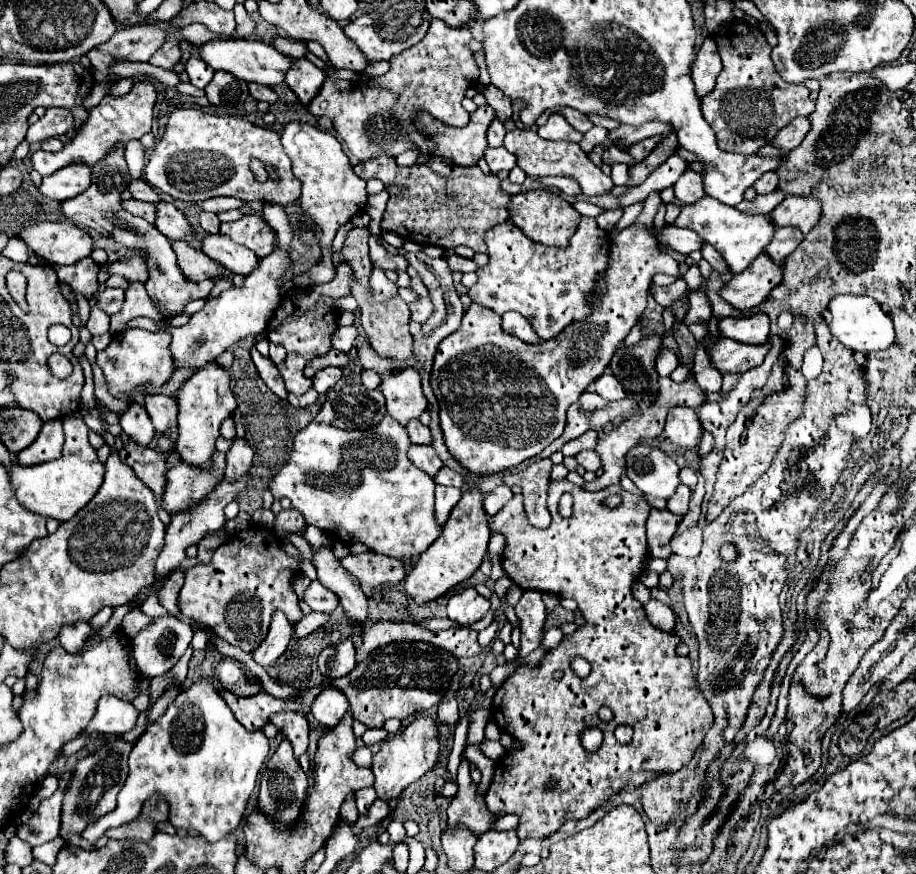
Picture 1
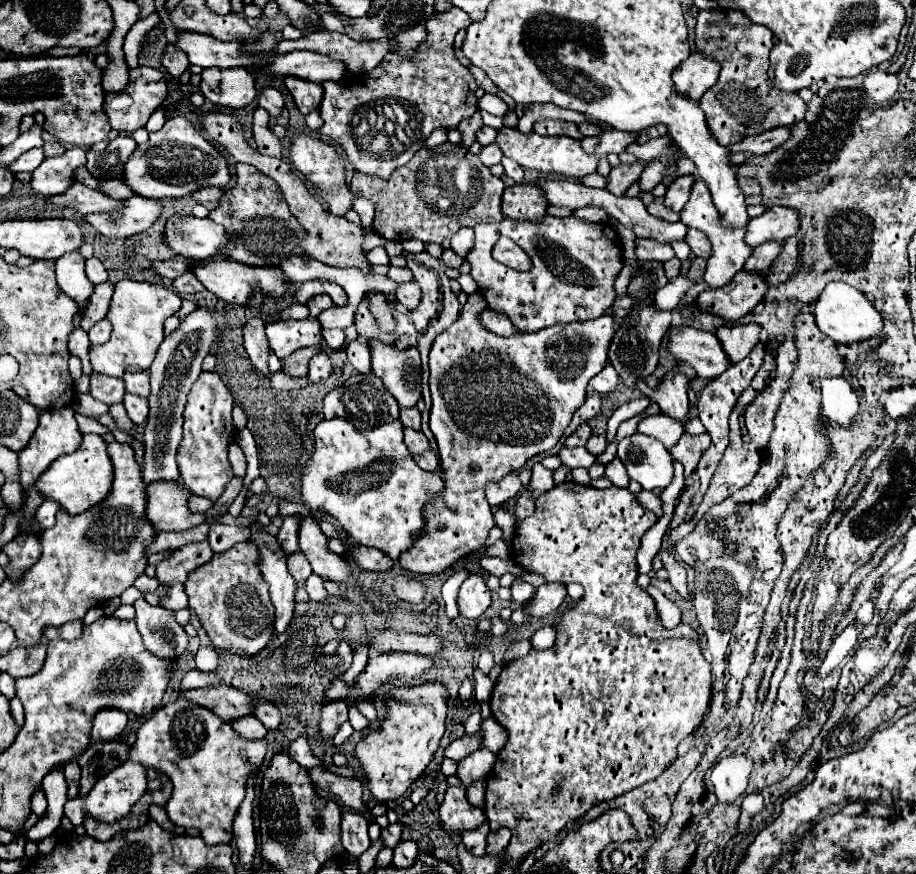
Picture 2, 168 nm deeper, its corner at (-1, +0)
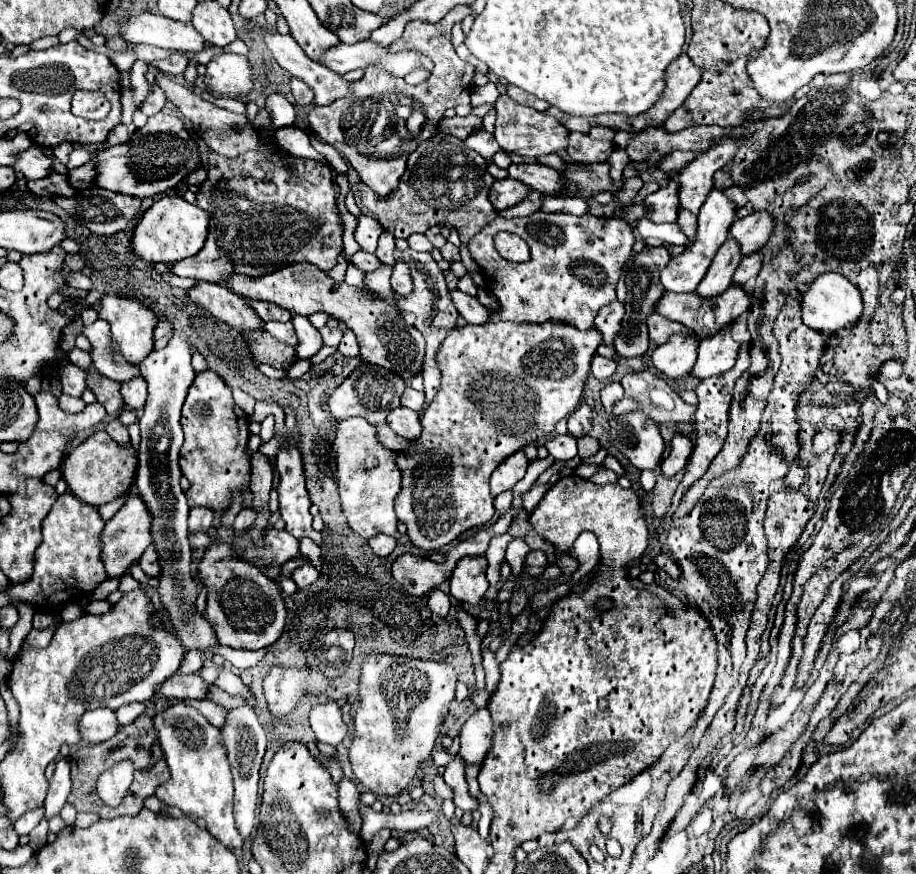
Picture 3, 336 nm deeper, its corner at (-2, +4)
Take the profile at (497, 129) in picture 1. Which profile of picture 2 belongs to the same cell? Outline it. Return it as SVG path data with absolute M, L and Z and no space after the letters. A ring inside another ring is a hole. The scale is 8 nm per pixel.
M482 126L478 132L476 132L476 142L478 144L492 144L496 140L496 130L490 128L490 126Z

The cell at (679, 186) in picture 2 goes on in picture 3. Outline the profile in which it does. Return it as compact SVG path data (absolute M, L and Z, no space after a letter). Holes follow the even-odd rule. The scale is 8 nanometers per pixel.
M669 180L661 190L645 198L647 218L653 222L675 222L679 214L679 184Z

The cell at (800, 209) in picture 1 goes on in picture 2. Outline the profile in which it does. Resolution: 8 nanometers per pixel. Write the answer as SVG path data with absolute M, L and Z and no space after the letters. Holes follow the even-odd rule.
M772 206L762 216L750 218L746 226L746 242L748 246L756 248L762 242L776 240L782 242L796 234L798 230L798 216L796 210L784 206Z

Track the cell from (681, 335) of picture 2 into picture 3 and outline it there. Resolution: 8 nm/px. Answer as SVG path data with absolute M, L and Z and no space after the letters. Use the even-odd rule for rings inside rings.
M653 312L653 314L647 318L647 328L649 328L649 338L651 338L653 342L657 342L657 344L669 342L669 336L675 334L675 332L681 332L681 334L685 334L685 336L697 338L697 334L695 334L693 330L689 330L689 328L685 328L685 326L681 326L681 324L673 322L673 320L665 318L665 316L661 316L661 314L657 314L657 312Z

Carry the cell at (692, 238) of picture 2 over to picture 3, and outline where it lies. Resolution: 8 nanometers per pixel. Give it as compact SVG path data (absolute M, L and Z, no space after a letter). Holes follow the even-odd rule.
M679 210L679 220L677 220L677 224L681 226L681 230L685 232L685 236L693 242L695 240L695 236L697 236L697 216L695 214L689 214L687 210Z

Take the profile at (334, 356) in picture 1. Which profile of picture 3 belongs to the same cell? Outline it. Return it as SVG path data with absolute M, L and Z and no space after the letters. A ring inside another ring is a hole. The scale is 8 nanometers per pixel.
M261 332L261 338L249 344L249 352L257 364L269 364L273 368L291 366L291 362L297 358L297 350L293 346L277 342L267 332Z

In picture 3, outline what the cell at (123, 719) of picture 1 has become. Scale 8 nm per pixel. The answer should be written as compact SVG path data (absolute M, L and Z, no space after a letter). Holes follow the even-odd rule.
M109 708L87 710L85 716L81 718L81 736L89 744L99 744L109 740L113 738L113 734L117 734L117 730L119 730L117 716Z

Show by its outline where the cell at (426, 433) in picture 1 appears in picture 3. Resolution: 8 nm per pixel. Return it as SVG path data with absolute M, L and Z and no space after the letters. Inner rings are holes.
M407 386L405 392L403 392L403 396L401 396L401 406L409 408L413 412L421 412L423 410L423 404L425 404L425 394L413 390L411 386Z

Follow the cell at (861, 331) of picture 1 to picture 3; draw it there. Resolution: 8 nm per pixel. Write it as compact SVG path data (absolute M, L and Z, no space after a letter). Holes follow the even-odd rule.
M827 272L821 274L815 282L811 282L809 290L801 296L803 322L817 332L827 332L827 336L835 334L841 328L851 328L859 322L863 314L863 298L857 286L853 286L845 276Z

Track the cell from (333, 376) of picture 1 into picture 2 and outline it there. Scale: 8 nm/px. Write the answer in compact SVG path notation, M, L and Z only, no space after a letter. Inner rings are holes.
M320 350L320 354L314 354L312 362L308 362L308 364L310 364L308 366L310 368L310 372L308 372L310 382L318 382L320 378L326 378L332 372L332 364L330 364L326 350Z

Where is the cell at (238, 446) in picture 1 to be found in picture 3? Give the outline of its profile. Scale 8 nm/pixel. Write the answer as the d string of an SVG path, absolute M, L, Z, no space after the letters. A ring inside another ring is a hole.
M195 506L189 512L189 532L209 532L215 520L215 510L205 506Z

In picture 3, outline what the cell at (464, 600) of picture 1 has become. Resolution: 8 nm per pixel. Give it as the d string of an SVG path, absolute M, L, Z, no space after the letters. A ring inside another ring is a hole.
M461 558L457 562L451 582L451 596L459 602L467 602L471 606L479 606L489 588L485 578L487 560L485 558Z

